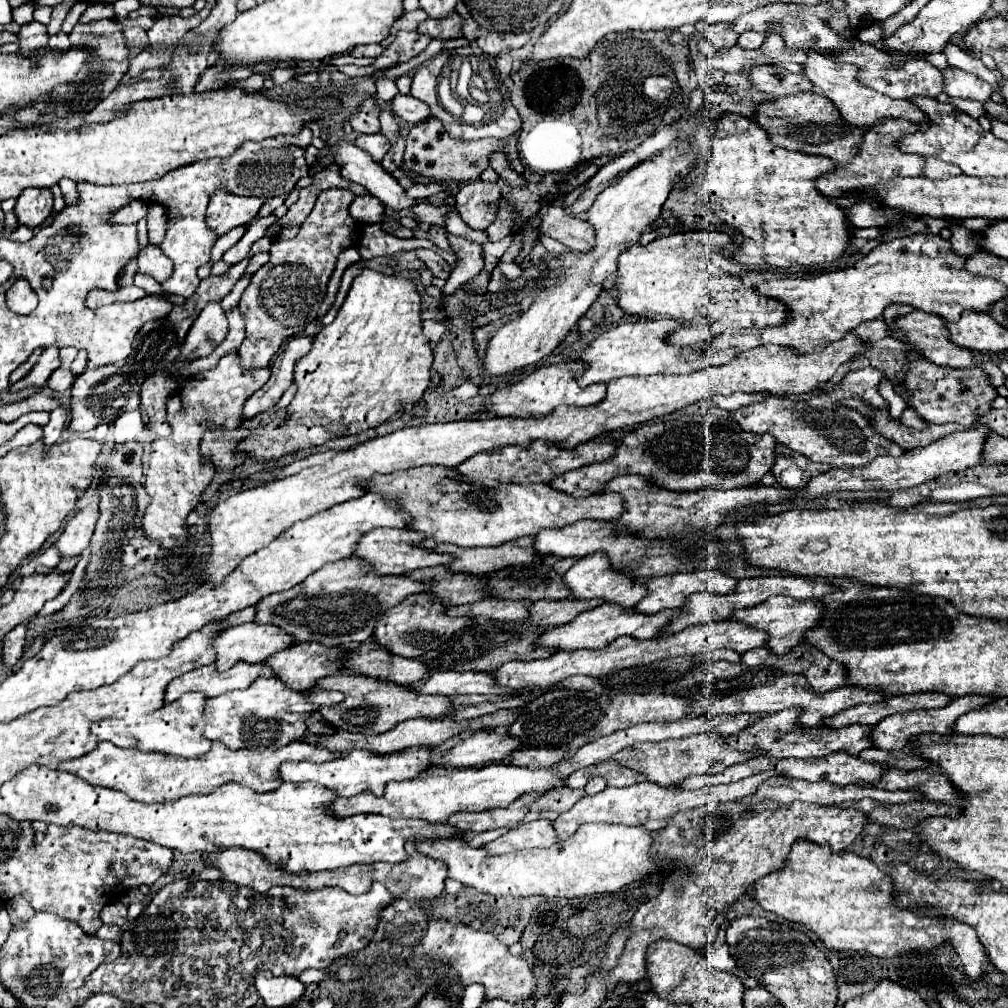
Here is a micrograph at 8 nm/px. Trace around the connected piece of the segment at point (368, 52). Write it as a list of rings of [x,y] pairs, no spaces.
[[[357,46],[353,52],[351,52],[351,56],[369,56],[369,58],[375,58],[375,56],[379,56],[383,52],[383,46]]]

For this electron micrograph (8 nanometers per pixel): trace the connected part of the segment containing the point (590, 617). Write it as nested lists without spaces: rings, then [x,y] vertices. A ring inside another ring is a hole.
[[[601,604],[593,610],[581,612],[575,620],[555,626],[551,630],[545,630],[539,634],[539,646],[551,648],[555,652],[573,652],[579,648],[605,648],[607,644],[615,642],[619,636],[633,636],[637,640],[651,640],[661,632],[661,628],[669,622],[671,616],[675,616],[677,610],[665,610],[655,616],[645,616],[645,614],[635,614],[633,608],[617,608],[613,604]]]

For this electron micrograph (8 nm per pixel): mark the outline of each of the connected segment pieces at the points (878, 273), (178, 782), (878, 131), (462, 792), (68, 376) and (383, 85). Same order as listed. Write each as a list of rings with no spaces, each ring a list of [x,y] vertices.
[[[935,234],[907,236],[879,244],[869,254],[861,256],[855,264],[843,270],[825,272],[815,278],[771,280],[759,284],[755,290],[763,296],[781,300],[789,312],[789,320],[777,328],[765,328],[753,334],[745,334],[747,330],[733,334],[723,332],[703,348],[697,348],[699,352],[733,348],[741,354],[761,344],[777,344],[795,352],[809,354],[841,340],[841,336],[859,324],[879,318],[889,304],[911,304],[917,310],[941,316],[945,322],[957,322],[963,310],[985,312],[999,298],[1007,296],[1007,288],[1001,282],[965,272],[963,256],[955,256],[951,244]]]
[[[295,740],[283,748],[271,750],[229,750],[221,742],[213,742],[211,750],[193,760],[185,758],[173,758],[163,756],[159,752],[139,752],[139,750],[123,750],[109,742],[99,742],[97,748],[81,758],[73,758],[69,762],[61,762],[59,770],[71,772],[81,780],[87,780],[93,786],[107,786],[125,792],[133,800],[141,802],[165,802],[165,800],[177,800],[185,794],[199,794],[199,792],[211,792],[213,788],[235,780],[243,786],[253,788],[255,792],[271,792],[275,790],[279,780],[279,764],[287,760],[309,760],[309,762],[325,762],[333,760],[337,754],[321,748],[305,744],[303,740]]]
[[[889,118],[889,120],[879,120],[873,128],[869,128],[863,136],[863,142],[861,142],[861,148],[857,150],[857,156],[853,158],[851,164],[845,164],[845,166],[837,166],[833,172],[827,172],[823,176],[819,176],[815,180],[815,186],[817,190],[823,194],[823,196],[831,196],[831,198],[839,198],[841,194],[849,192],[849,190],[855,190],[855,188],[865,188],[865,186],[875,186],[875,184],[881,184],[881,182],[887,182],[895,176],[921,176],[921,168],[923,168],[923,158],[921,156],[915,156],[915,154],[901,154],[895,146],[897,138],[903,136],[903,134],[909,134],[909,132],[917,132],[917,124],[913,122],[907,122],[907,120],[895,120],[895,118]]]
[[[489,764],[483,768],[461,768],[447,774],[427,774],[423,778],[389,782],[383,796],[361,792],[353,798],[337,798],[333,804],[329,804],[329,812],[341,818],[373,812],[391,818],[421,818],[427,822],[445,822],[453,812],[483,812],[505,808],[523,794],[545,794],[563,786],[567,786],[567,780],[559,778],[557,766],[525,768],[511,764]]]
[[[57,368],[57,370],[51,374],[51,378],[49,378],[47,384],[49,384],[53,390],[63,392],[63,390],[69,390],[69,388],[71,388],[73,380],[75,380],[75,374],[73,374],[71,370],[67,370],[67,368]]]
[[[379,78],[377,80],[377,98],[379,100],[391,102],[395,94],[397,94],[397,86],[395,86],[393,80],[387,80],[387,78]]]

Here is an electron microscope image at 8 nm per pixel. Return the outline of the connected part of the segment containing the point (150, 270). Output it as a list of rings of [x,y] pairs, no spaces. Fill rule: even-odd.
[[[147,244],[145,248],[141,248],[137,256],[137,272],[149,274],[157,282],[163,282],[165,278],[171,276],[171,270],[173,270],[173,262],[161,252],[159,246]]]

